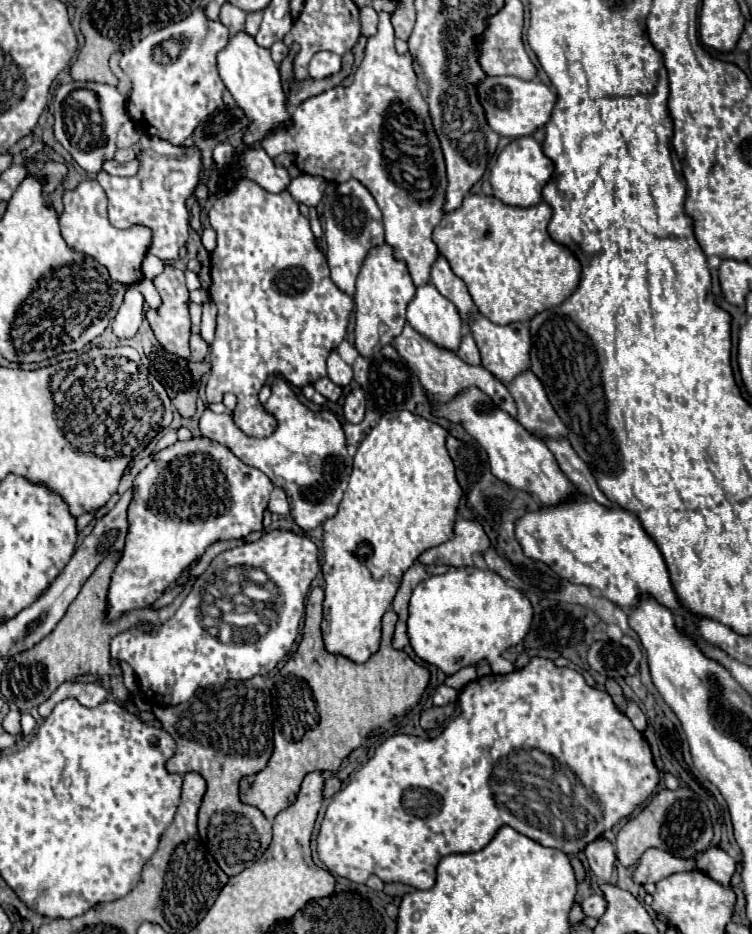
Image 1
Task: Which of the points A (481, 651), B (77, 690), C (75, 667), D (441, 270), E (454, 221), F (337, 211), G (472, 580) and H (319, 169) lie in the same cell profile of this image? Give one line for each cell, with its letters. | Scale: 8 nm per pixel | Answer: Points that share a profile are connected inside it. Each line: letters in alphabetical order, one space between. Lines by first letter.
A G
B
C
D
E
F
H

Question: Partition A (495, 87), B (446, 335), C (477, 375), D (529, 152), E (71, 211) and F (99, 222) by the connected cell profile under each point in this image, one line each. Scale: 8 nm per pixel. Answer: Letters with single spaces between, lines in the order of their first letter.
A
B
C
D
E F

